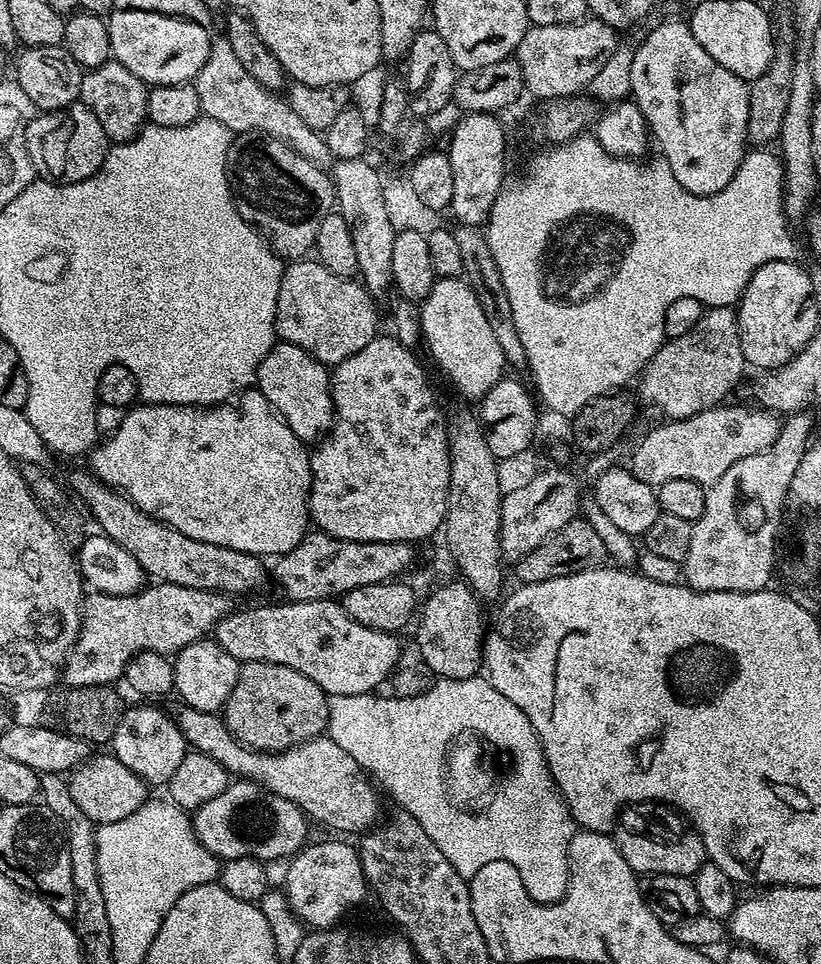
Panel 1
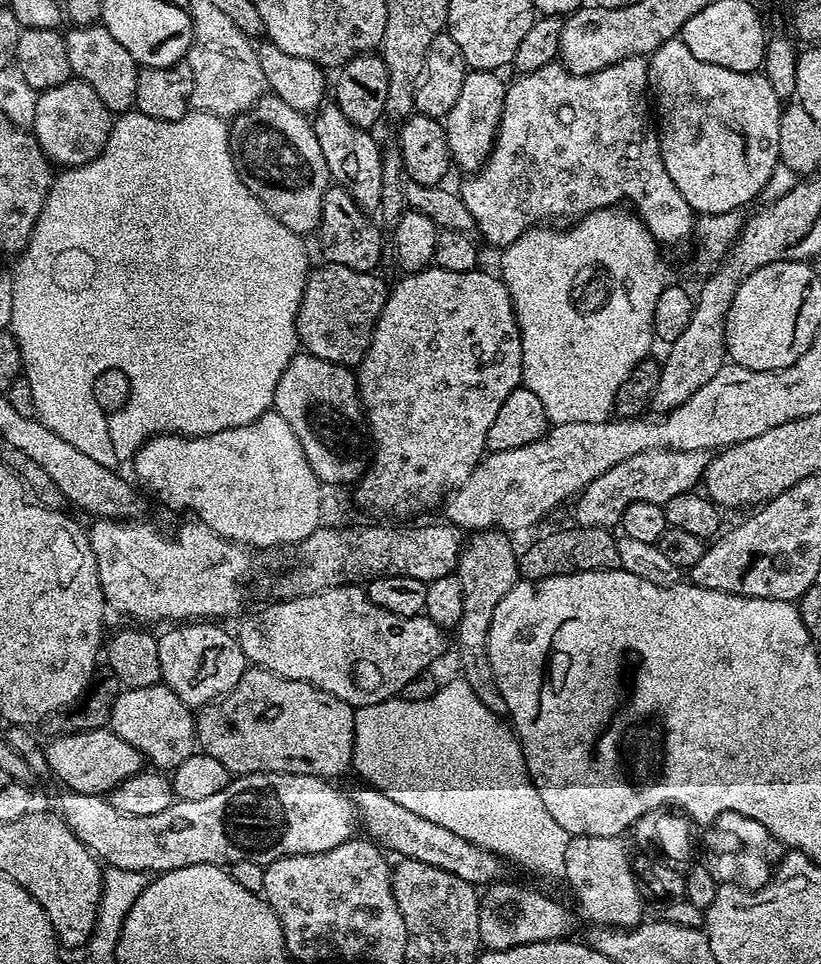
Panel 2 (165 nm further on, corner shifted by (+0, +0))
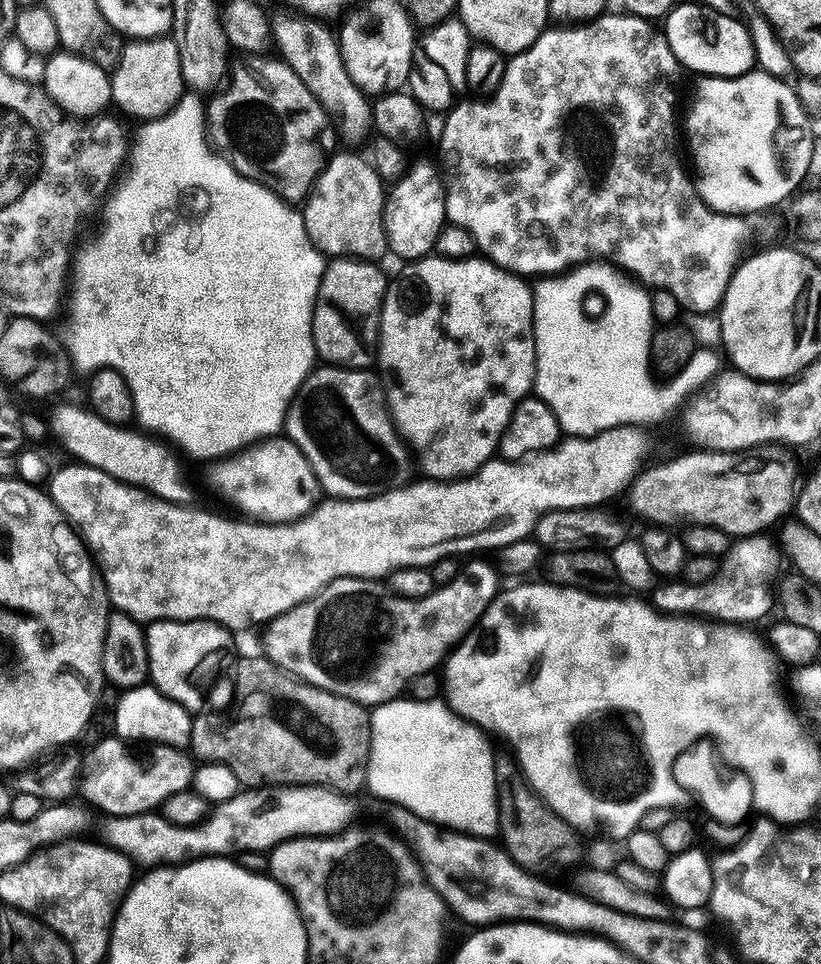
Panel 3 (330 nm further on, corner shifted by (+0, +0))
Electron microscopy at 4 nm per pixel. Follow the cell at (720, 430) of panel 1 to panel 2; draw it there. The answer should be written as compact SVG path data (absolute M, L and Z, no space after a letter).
M649 448L646 452L634 454L630 458L626 458L626 462L618 462L618 466L606 470L606 474L594 478L594 482L590 482L584 487L583 492L579 493L578 499L575 501L575 503L577 502L575 523L582 528L611 529L613 526L619 525L626 506L630 506L634 502L654 502L663 506L670 498L674 498L674 494L693 491L703 481L709 459L709 453L704 450L683 452L673 448Z

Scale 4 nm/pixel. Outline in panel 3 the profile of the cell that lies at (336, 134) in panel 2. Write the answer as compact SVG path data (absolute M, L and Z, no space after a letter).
M287 14L288 16L275 17L272 20L272 35L274 37L274 48L279 59L290 66L290 70L294 70L294 74L298 74L298 78L302 78L302 82L306 82L306 90L310 90L310 94L318 100L318 102L328 112L331 123L334 125L334 132L337 132L342 139L345 140L345 145L356 146L352 144L363 145L369 139L368 131L373 131L372 123L372 104L369 97L364 95L364 92L358 90L354 86L354 82L350 82L350 76L346 74L346 66L342 62L342 54L337 37L327 28L327 23L321 22L316 18L305 18L300 14Z

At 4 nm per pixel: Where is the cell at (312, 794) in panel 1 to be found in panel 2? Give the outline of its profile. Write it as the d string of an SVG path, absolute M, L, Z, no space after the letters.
M360 787L364 788L350 792L350 799L356 806L359 827L368 831L365 832L367 839L373 844L389 853L397 852L397 857L440 867L475 886L487 886L505 879L505 861L490 850L466 842L466 838L458 838L454 830L446 830L446 826L438 826L438 822L430 822L430 818L422 818L422 814L414 814L414 810L406 810L406 806L398 806L398 802L377 788Z

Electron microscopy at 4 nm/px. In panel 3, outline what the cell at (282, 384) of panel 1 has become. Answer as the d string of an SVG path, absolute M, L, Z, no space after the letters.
M313 367L290 402L283 431L308 460L317 485L337 500L365 500L381 496L413 479L413 457L392 425L383 383L379 375L371 371Z

